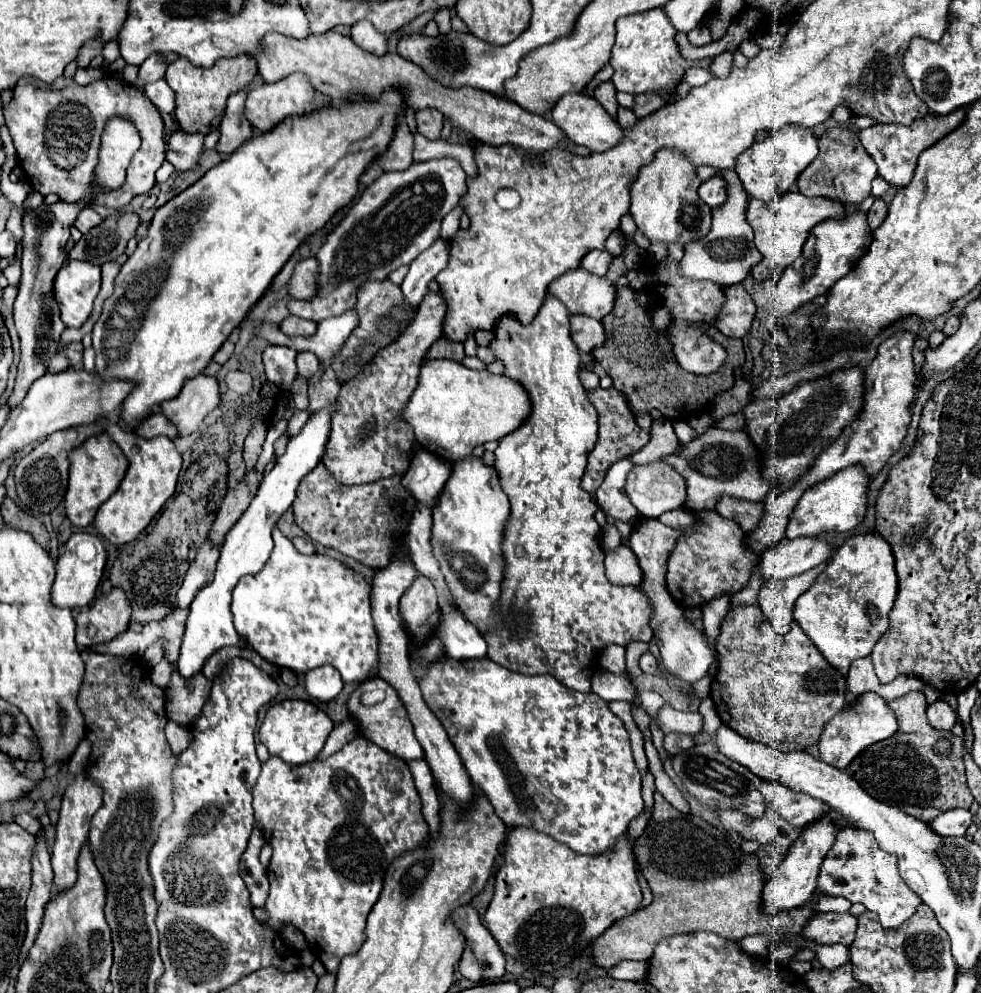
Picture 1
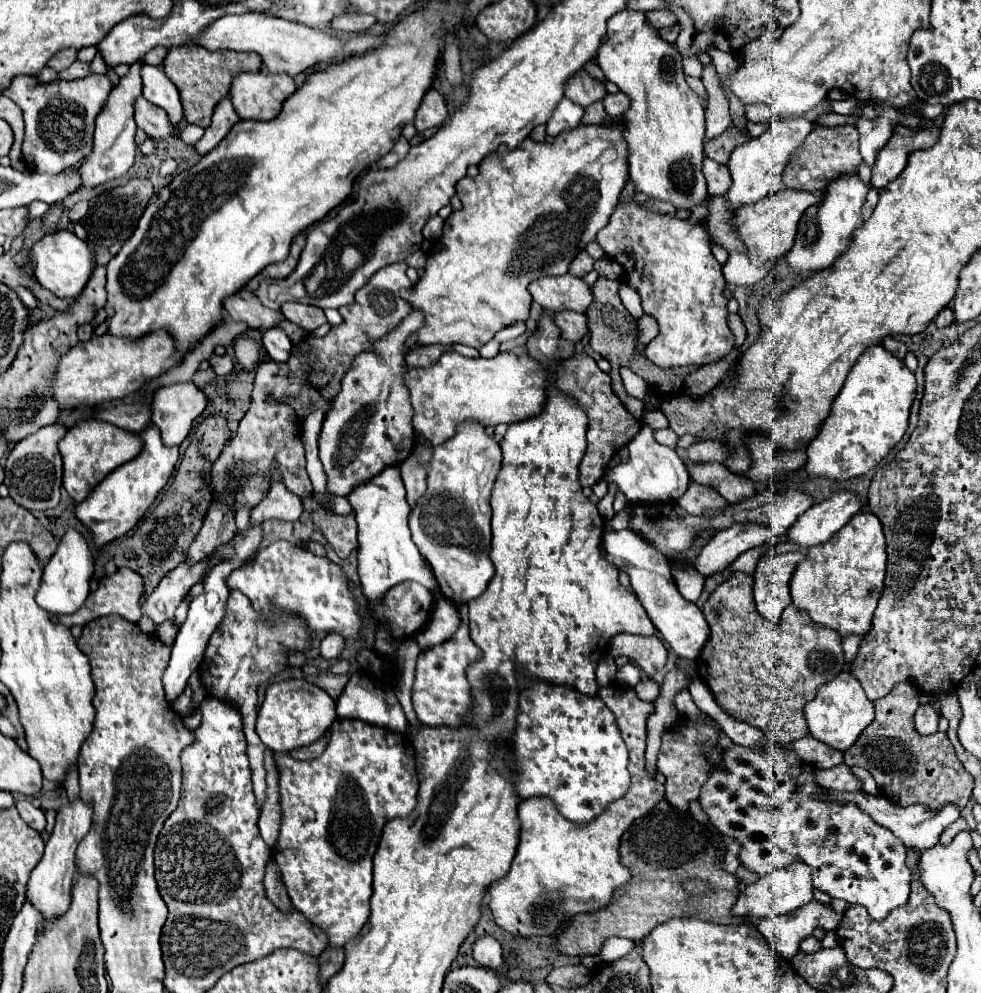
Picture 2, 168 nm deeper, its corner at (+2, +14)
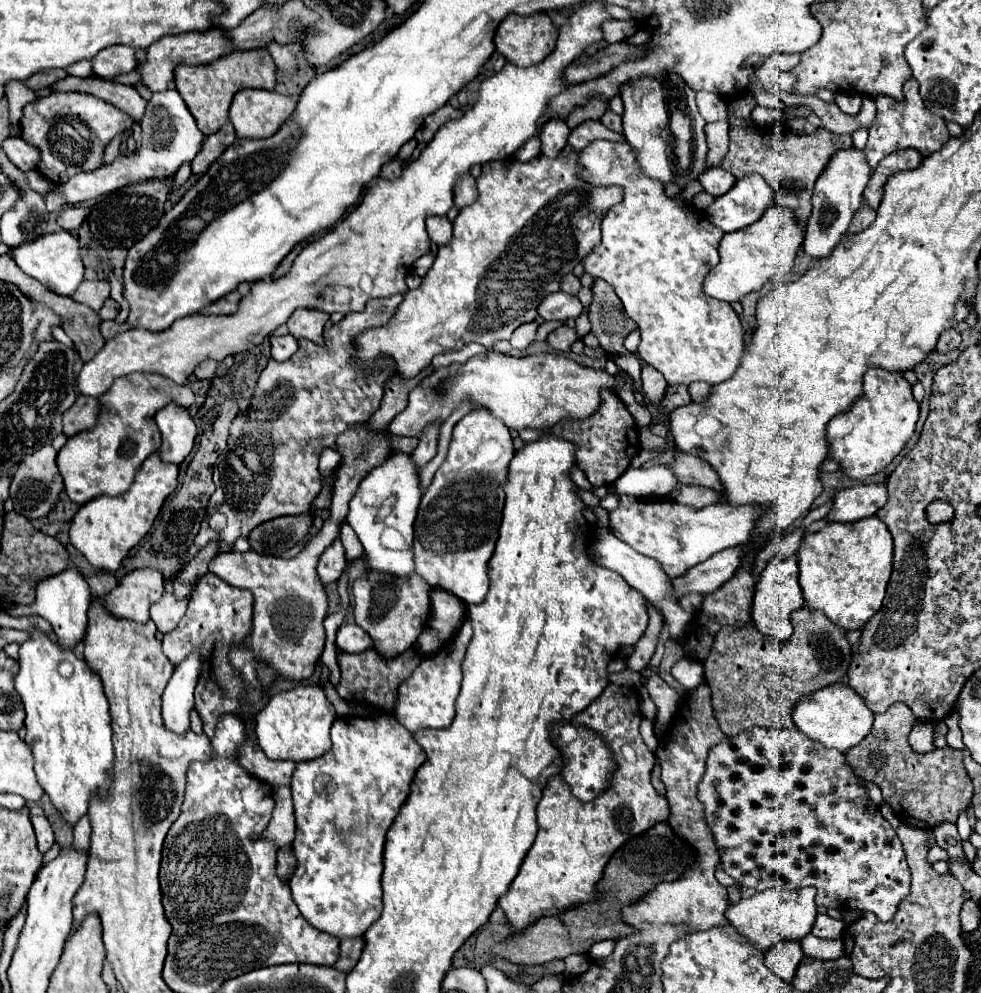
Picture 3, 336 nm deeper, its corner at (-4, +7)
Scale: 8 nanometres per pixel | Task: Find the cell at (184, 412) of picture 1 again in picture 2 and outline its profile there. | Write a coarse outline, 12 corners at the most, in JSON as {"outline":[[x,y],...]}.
{"outline":[[193,383],[157,389],[153,423],[165,445],[181,445],[207,407]]}

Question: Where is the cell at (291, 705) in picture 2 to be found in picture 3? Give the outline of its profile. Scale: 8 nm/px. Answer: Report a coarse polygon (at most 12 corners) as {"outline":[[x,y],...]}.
{"outline":[[321,686],[271,696],[255,718],[261,750],[305,762],[331,748],[335,708]]}

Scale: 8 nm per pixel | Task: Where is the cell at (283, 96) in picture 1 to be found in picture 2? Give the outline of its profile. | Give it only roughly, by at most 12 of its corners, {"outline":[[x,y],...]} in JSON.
{"outline":[[239,73],[241,119],[269,121],[295,89],[289,73]]}

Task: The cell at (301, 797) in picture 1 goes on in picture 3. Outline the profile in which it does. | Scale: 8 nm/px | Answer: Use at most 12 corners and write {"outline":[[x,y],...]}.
{"outline":[[391,714],[345,716],[291,776],[303,918],[381,914],[385,834],[425,762]]}

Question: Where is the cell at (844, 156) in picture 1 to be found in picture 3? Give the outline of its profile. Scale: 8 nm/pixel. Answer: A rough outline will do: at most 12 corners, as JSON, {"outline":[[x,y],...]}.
{"outline":[[817,128],[785,140],[729,130],[721,168],[759,174],[775,204],[805,224],[827,160],[849,134]]}

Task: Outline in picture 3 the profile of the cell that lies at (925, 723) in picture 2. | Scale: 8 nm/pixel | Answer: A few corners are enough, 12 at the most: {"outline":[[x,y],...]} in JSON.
{"outline":[[917,720],[909,744],[915,752],[933,750],[935,730]]}

